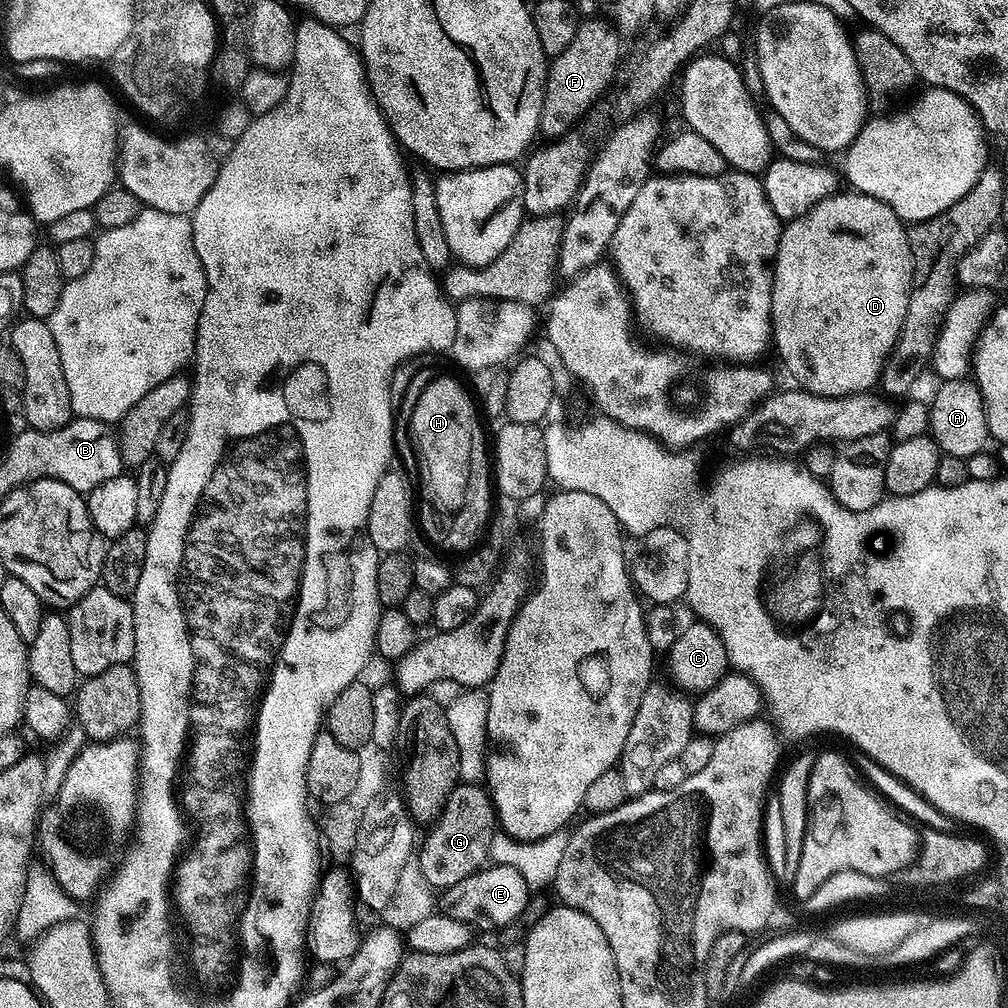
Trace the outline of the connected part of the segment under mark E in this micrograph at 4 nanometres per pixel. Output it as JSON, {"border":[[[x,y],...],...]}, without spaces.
{"border":[[[489,863],[480,868],[470,878],[462,878],[462,882],[454,882],[454,886],[443,889],[439,893],[439,911],[445,916],[456,918],[458,922],[475,926],[479,920],[489,920],[495,926],[503,926],[514,922],[518,914],[522,914],[530,895],[526,878],[514,870],[512,866]]]}

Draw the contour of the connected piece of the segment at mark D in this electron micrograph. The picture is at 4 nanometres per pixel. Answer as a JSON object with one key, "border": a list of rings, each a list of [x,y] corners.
{"border":[[[855,190],[837,191],[835,194],[828,196],[822,202],[818,202],[806,214],[802,214],[798,218],[787,221],[783,225],[780,233],[780,241],[778,242],[778,254],[776,255],[776,264],[772,268],[772,338],[771,343],[776,344],[776,352],[780,355],[782,363],[788,367],[788,372],[797,380],[799,387],[806,392],[813,392],[818,396],[853,396],[856,392],[866,392],[877,387],[880,371],[884,369],[884,363],[888,360],[888,355],[892,353],[894,342],[898,338],[898,334],[902,330],[902,318],[906,318],[906,302],[910,302],[910,290],[912,289],[912,244],[908,240],[909,229],[906,227],[905,221],[898,218],[898,214],[894,214],[894,210],[890,210],[890,206],[886,206],[886,202],[882,202],[873,196],[867,196]]]}

